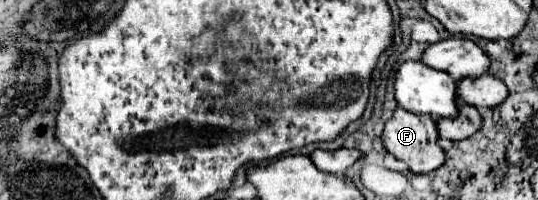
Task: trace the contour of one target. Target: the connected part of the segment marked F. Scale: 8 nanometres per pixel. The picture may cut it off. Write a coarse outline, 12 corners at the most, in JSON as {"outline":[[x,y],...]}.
{"outline":[[396,108],[384,124],[386,150],[410,172],[446,160],[432,116]]}

